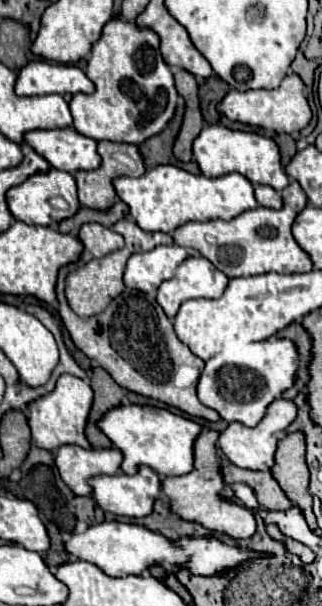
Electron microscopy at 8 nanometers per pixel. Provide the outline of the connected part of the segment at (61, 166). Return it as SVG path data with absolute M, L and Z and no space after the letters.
M74 128L34 130L26 134L26 144L46 158L52 168L70 174L78 170L94 170L102 162L96 150L98 142L78 134Z

